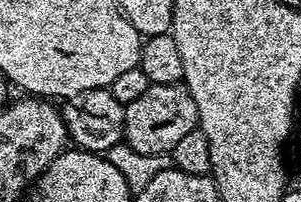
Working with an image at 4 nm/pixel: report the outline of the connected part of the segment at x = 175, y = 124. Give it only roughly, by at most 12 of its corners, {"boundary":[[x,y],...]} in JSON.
{"boundary":[[152,84],[123,108],[123,142],[170,155],[199,125],[182,84]]}

